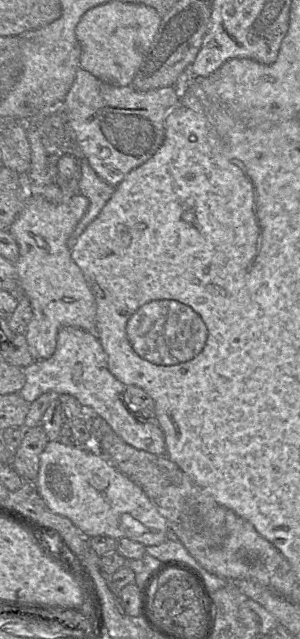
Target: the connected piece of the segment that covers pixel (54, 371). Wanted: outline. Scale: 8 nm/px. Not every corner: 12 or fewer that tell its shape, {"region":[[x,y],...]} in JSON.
{"region":[[60,329],[19,394],[74,396],[130,446],[166,456],[163,430],[122,401],[98,338]]}

